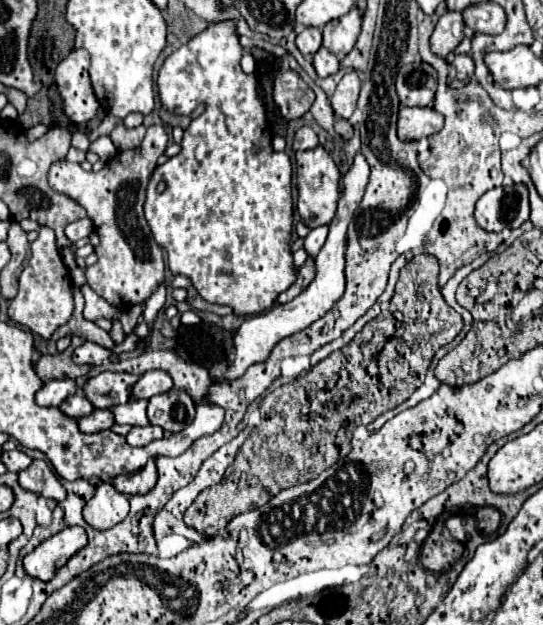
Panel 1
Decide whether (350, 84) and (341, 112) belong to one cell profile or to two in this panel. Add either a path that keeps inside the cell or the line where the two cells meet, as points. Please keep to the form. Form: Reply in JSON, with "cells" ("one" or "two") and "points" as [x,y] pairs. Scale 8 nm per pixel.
{"cells":"one","points":[[344,98]]}

